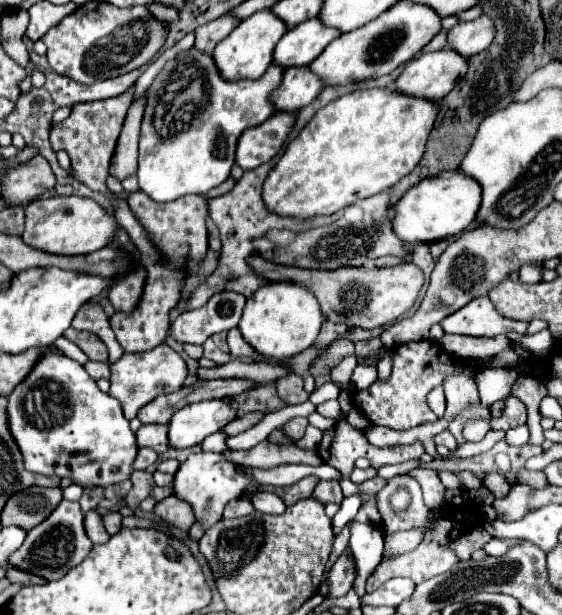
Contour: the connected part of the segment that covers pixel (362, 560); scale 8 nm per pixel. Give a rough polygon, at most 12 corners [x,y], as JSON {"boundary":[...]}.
{"boundary":[[351,524],[349,548],[357,560],[355,592],[365,596],[365,582],[381,562],[379,528]]}

